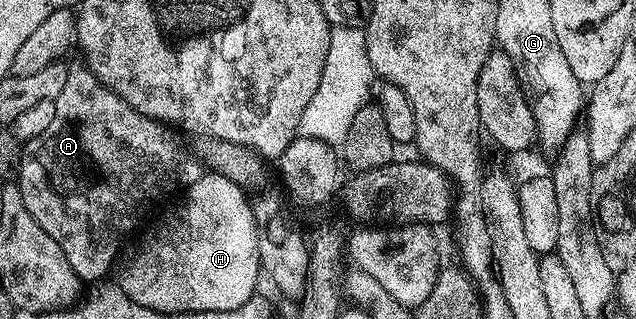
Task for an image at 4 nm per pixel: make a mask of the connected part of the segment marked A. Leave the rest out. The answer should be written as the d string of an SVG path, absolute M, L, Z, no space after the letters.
M85 64L70 66L68 81L64 83L64 89L60 91L60 96L54 99L54 103L56 104L56 117L52 119L51 126L46 131L40 132L38 138L33 138L32 141L25 143L22 165L16 174L16 184L24 196L24 208L28 208L28 212L32 212L32 216L36 216L36 224L40 224L40 228L44 228L44 232L48 232L48 236L52 236L52 240L56 240L56 244L60 244L64 256L68 256L68 264L72 264L78 277L86 284L94 281L97 283L102 280L97 280L97 278L104 277L109 270L111 273L112 267L119 257L120 247L123 245L122 237L137 224L138 217L146 210L146 205L156 201L157 198L164 197L165 194L172 193L178 185L185 188L196 184L196 180L200 180L200 176L204 172L204 167L193 153L185 154L172 139L166 138L165 132L161 130L163 127L155 119L146 118L140 112L133 110L122 97L107 88Z

